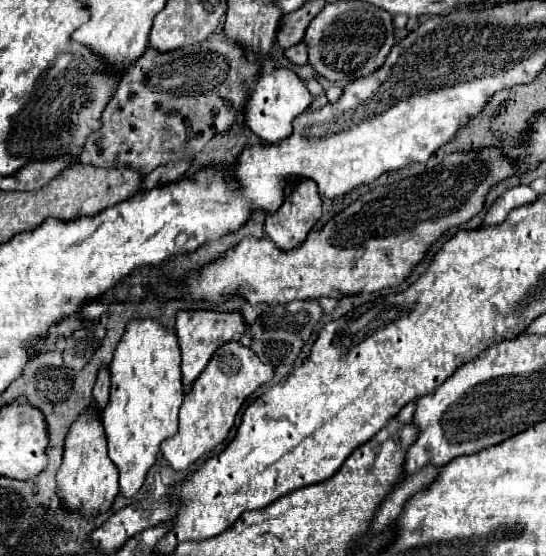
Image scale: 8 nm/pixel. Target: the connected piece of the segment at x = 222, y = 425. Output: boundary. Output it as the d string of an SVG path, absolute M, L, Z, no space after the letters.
M239 342L223 344L205 366L205 372L193 382L193 388L185 392L185 404L179 412L179 432L161 444L161 454L173 470L187 470L203 454L221 444L241 408L243 400L255 392L263 382L273 378L273 368L263 364L249 348Z

